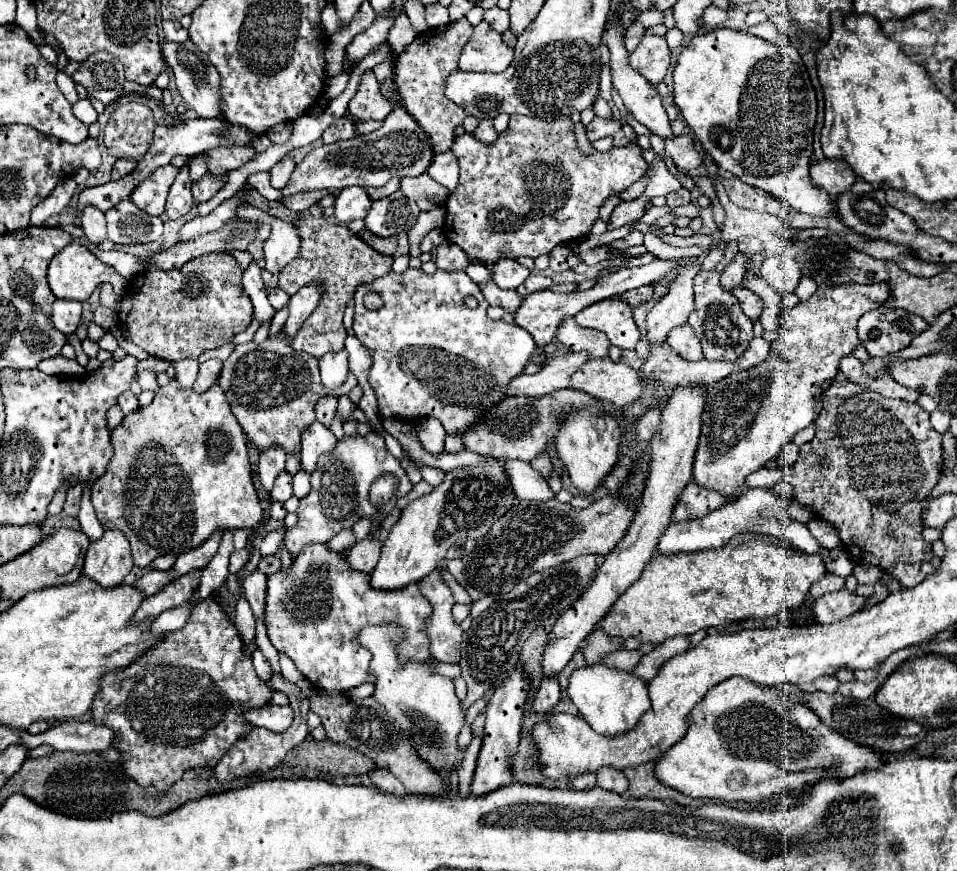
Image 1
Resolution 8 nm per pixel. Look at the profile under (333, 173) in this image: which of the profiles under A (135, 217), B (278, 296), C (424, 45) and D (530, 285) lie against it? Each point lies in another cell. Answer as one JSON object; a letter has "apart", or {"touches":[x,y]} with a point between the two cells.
{"A":"apart","B":"apart","C":{"touches":[419,125]},"D":"apart"}

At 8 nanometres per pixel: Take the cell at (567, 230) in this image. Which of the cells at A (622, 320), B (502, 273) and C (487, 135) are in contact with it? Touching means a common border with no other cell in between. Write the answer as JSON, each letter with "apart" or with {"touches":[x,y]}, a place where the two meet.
{"A":"apart","B":{"touches":[503,257]},"C":{"touches":[483,142]}}

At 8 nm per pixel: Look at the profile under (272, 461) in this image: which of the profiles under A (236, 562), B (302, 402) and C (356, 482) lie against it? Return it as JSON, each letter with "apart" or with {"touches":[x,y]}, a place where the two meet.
{"A":"apart","B":{"touches":[276,445]},"C":"apart"}

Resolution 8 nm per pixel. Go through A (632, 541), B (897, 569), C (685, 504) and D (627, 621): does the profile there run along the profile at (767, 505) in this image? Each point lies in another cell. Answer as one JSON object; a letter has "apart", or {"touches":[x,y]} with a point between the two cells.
{"A":{"touches":[660,535]},"B":{"touches":[849,556]},"C":{"touches":[699,517]},"D":{"touches":[752,532]}}

